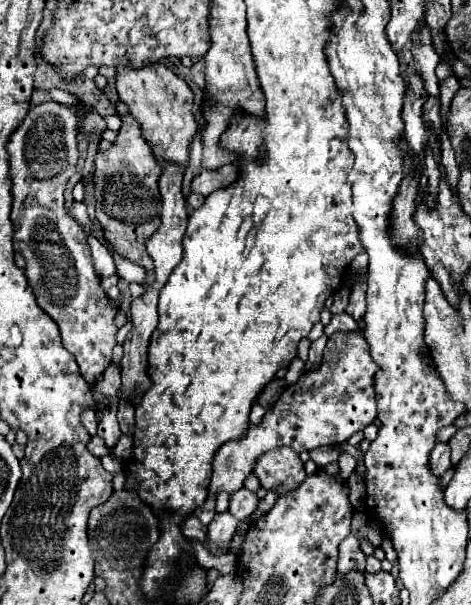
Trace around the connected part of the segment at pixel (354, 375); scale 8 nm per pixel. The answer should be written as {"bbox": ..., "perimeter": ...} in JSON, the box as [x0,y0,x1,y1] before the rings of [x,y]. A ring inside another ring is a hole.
{"bbox":[209,330,379,494],"perimeter":[[[361,330],[359,332],[333,332],[327,340],[319,368],[305,372],[295,384],[287,386],[283,390],[283,394],[279,396],[279,400],[273,404],[273,408],[267,410],[263,420],[259,424],[249,424],[249,430],[243,438],[225,442],[219,448],[219,452],[215,454],[215,460],[213,460],[213,478],[211,478],[211,484],[209,484],[209,494],[219,494],[219,492],[233,494],[239,488],[243,488],[243,482],[253,472],[255,460],[267,450],[273,450],[277,446],[291,446],[295,452],[303,452],[303,450],[309,452],[309,450],[315,450],[315,448],[321,448],[321,446],[343,444],[355,432],[361,432],[367,424],[371,424],[377,418],[375,372],[379,372],[379,366],[371,360],[367,340],[365,340]],[[227,458],[233,458],[233,462],[225,464]]]}

